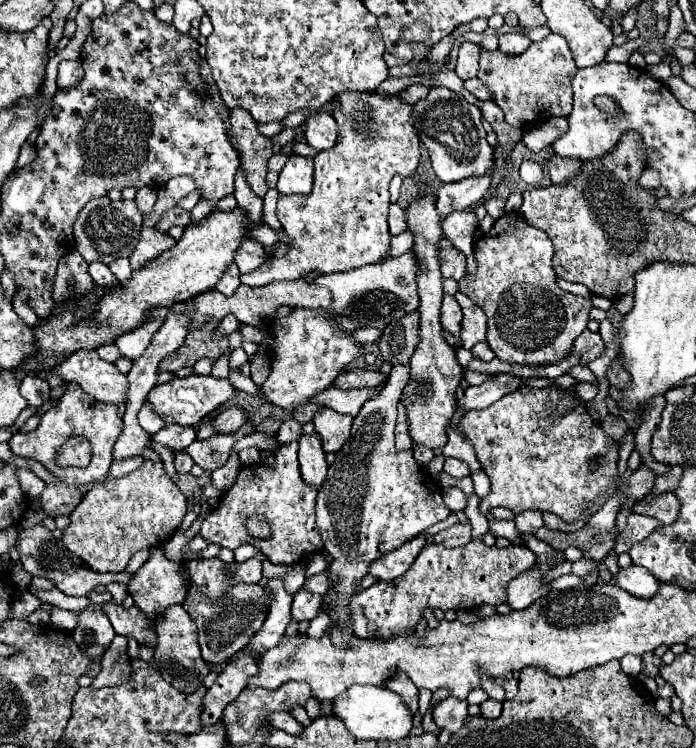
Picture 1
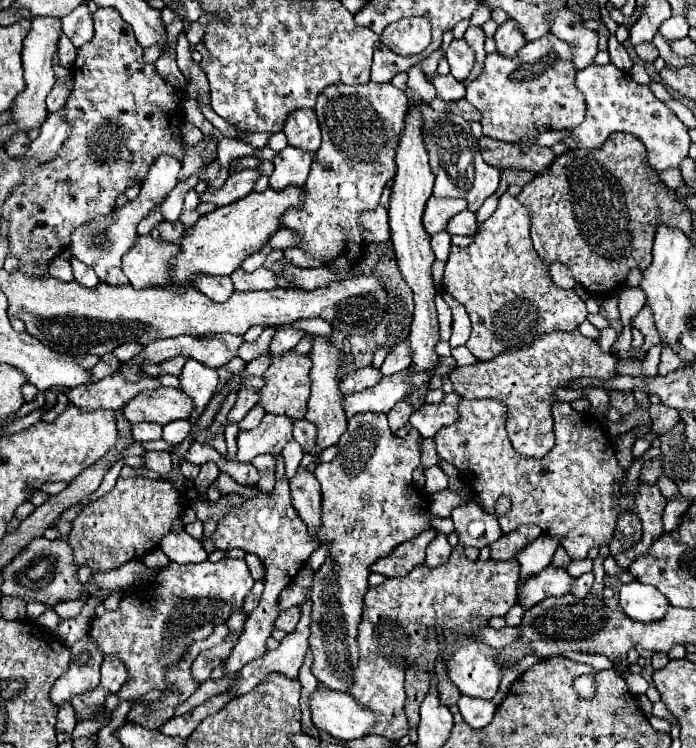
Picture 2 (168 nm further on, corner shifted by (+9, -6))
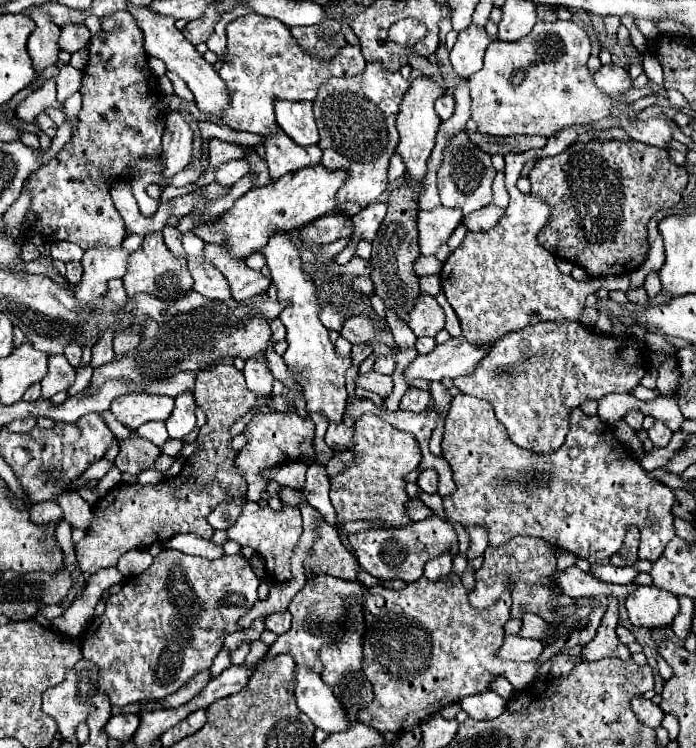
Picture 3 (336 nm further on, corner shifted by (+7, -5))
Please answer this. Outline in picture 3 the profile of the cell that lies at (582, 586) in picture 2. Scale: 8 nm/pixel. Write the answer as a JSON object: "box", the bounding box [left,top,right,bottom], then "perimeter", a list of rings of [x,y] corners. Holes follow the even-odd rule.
{"box":[591,565,639,583],"perimeter":[[[599,565],[597,569],[591,569],[591,573],[595,577],[599,577],[601,581],[607,583],[633,583],[633,579],[639,575],[635,565],[629,567],[613,567],[613,565]]]}

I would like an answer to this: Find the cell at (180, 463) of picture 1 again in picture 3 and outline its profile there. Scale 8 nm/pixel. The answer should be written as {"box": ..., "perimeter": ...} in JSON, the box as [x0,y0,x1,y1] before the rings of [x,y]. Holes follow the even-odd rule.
{"box":[115,431,161,475],"perimeter":[[[135,431],[119,441],[119,455],[115,457],[115,465],[123,473],[137,475],[143,469],[151,469],[155,459],[161,455],[161,449],[147,439],[141,439]]]}

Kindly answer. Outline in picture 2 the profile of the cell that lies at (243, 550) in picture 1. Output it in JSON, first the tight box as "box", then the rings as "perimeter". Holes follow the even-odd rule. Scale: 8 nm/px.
{"box":[245,553,265,581],"perimeter":[[[246,553],[245,561],[249,568],[252,578],[255,581],[263,579],[265,574],[265,568],[259,557],[252,553]]]}

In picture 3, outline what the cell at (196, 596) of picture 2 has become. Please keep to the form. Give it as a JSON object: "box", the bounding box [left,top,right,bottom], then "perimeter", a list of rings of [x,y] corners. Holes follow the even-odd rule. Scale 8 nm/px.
{"box":[81,549,259,707],"perimeter":[[[163,549],[147,571],[127,579],[117,595],[109,595],[105,613],[91,621],[81,639],[83,657],[99,667],[99,691],[117,707],[137,701],[157,701],[175,693],[191,677],[211,667],[229,633],[241,631],[239,619],[259,601],[257,587],[259,579],[243,555],[225,555],[225,559],[211,561]]]}

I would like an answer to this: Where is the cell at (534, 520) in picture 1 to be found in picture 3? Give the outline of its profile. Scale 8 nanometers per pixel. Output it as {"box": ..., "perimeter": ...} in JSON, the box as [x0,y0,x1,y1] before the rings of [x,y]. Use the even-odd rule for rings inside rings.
{"box":[469,537,581,629],"perimeter":[[[513,537],[509,543],[501,547],[487,547],[483,567],[475,573],[475,589],[469,593],[469,603],[475,605],[475,609],[487,609],[497,603],[503,591],[511,589],[511,617],[521,619],[523,613],[535,613],[543,617],[547,623],[553,627],[567,627],[567,629],[579,629],[581,619],[577,615],[567,615],[561,613],[561,609],[555,605],[555,599],[561,595],[557,589],[553,575],[557,573],[557,555],[555,547],[549,545],[547,541],[533,539],[533,537]]]}

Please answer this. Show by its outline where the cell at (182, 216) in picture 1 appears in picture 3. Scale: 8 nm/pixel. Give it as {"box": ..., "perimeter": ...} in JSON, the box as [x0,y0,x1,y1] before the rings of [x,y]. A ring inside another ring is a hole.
{"box":[161,225,185,259],"perimeter":[[[165,225],[161,233],[163,233],[163,241],[165,241],[167,249],[169,249],[173,255],[185,259],[185,249],[183,249],[183,245],[181,245],[181,233],[179,233],[173,225]]]}

